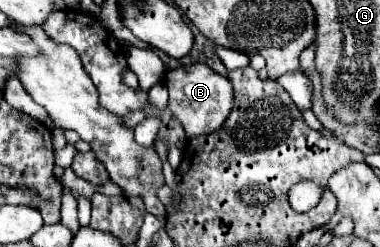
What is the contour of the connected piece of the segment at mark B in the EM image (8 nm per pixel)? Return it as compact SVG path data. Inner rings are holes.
M190 63L190 65L180 65L176 69L170 69L168 71L168 93L170 93L168 109L172 111L174 119L182 123L188 139L220 129L220 125L226 121L234 105L230 81L214 73L210 67L202 63Z

